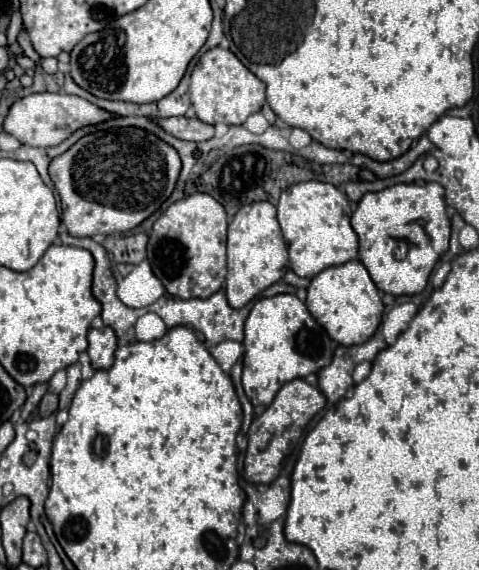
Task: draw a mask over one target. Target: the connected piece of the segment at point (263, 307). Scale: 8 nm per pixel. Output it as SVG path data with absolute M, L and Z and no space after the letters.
M296 295L258 299L246 319L244 333L242 386L252 405L270 405L284 383L318 373L330 363L334 353L332 339Z

